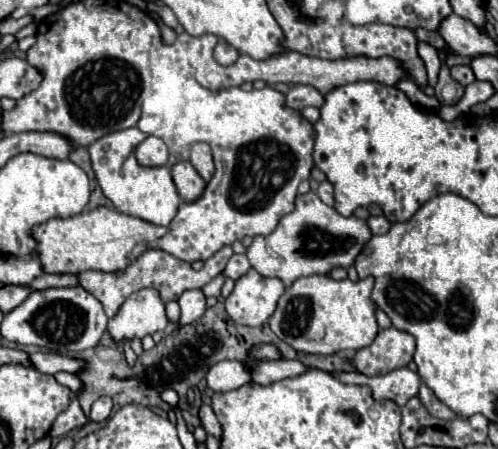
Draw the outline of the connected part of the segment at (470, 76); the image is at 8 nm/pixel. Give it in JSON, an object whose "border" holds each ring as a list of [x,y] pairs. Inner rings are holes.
{"border":[[[454,66],[454,68],[450,68],[450,74],[452,74],[452,78],[454,78],[456,82],[460,82],[462,86],[468,86],[468,84],[472,84],[472,82],[476,80],[470,66]]]}

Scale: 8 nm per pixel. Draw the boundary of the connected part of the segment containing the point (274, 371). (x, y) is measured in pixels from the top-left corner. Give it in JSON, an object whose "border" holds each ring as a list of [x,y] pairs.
{"border":[[[278,360],[278,362],[252,366],[252,380],[256,384],[268,386],[268,384],[274,384],[274,382],[284,380],[284,378],[300,376],[300,374],[304,374],[308,370],[310,368],[306,364],[302,364],[300,360]]]}

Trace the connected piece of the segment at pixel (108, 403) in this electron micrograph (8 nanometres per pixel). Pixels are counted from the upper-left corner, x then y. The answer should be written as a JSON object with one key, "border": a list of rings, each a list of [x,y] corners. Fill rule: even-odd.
{"border":[[[102,396],[92,404],[90,420],[92,422],[104,422],[104,420],[108,420],[110,414],[112,414],[112,400],[108,396]]]}

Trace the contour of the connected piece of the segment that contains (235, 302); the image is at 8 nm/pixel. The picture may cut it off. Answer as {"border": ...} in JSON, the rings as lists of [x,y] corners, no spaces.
{"border":[[[254,268],[236,280],[232,294],[226,298],[226,312],[236,324],[262,326],[276,310],[284,284],[276,278],[264,278]]]}

